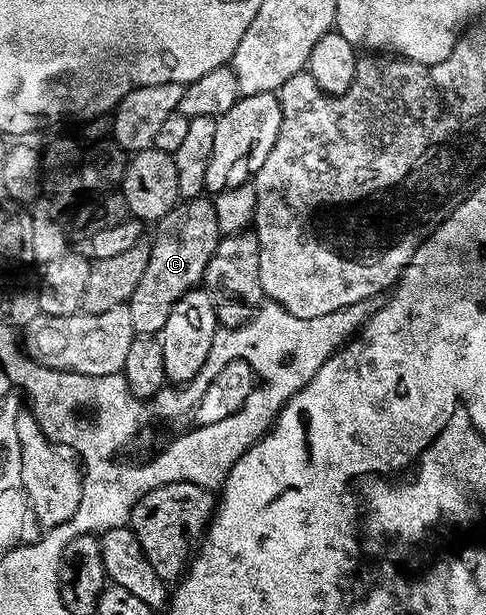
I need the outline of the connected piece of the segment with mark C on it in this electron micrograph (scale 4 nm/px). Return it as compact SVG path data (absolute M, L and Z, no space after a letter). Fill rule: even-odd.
M208 197L177 202L155 227L157 239L151 240L146 273L142 273L138 289L134 289L126 304L137 335L156 335L163 331L166 317L170 317L170 309L174 309L177 301L203 280L206 265L222 238L214 202Z

